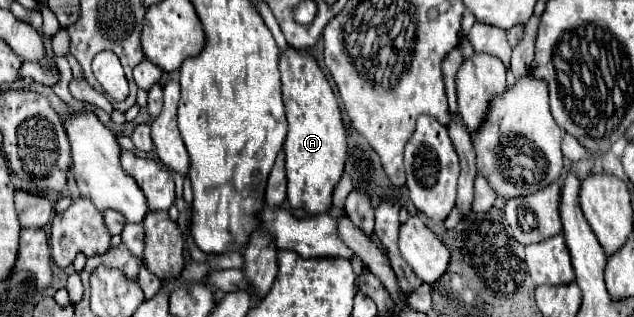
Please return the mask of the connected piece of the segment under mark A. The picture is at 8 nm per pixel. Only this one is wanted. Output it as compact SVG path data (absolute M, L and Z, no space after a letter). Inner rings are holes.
M288 49L280 55L282 99L286 105L288 135L284 143L286 177L288 177L288 203L304 209L310 215L322 215L332 207L334 187L338 185L346 163L346 133L340 109L332 87L320 71L314 57Z

